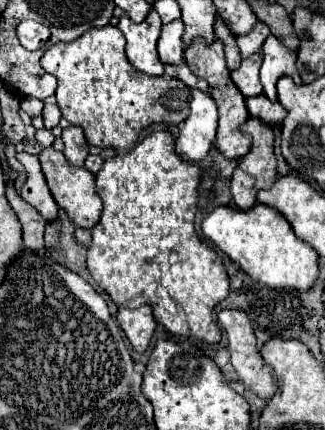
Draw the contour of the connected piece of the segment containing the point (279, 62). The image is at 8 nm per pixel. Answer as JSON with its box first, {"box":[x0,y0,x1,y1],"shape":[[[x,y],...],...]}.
{"box":[260,35,296,101],"shape":[[[268,35],[268,39],[262,45],[262,67],[260,67],[260,81],[264,87],[264,95],[270,101],[278,101],[276,97],[276,81],[280,77],[292,77],[296,79],[296,53],[286,49],[276,37]]]}

